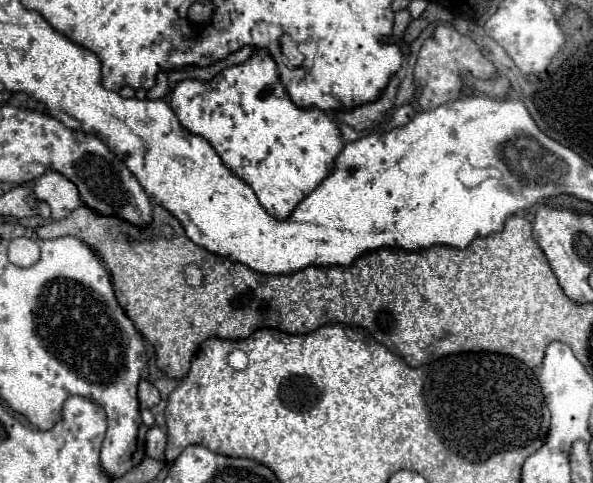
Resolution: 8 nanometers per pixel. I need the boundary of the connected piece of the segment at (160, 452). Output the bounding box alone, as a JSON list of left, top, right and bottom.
[146,426,168,464]

